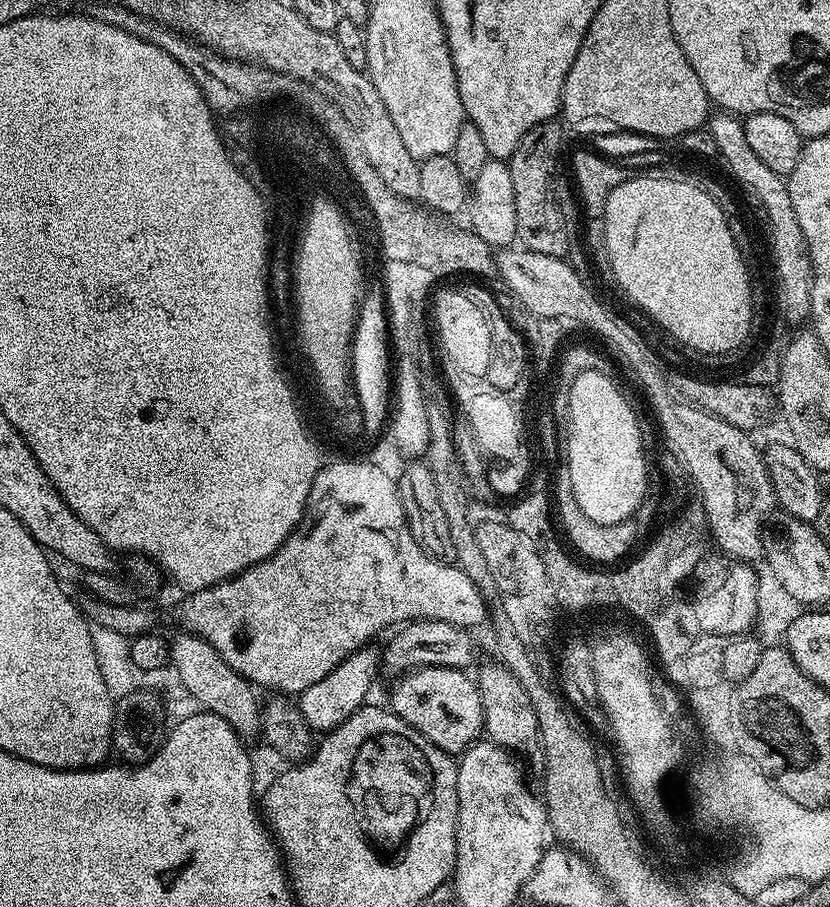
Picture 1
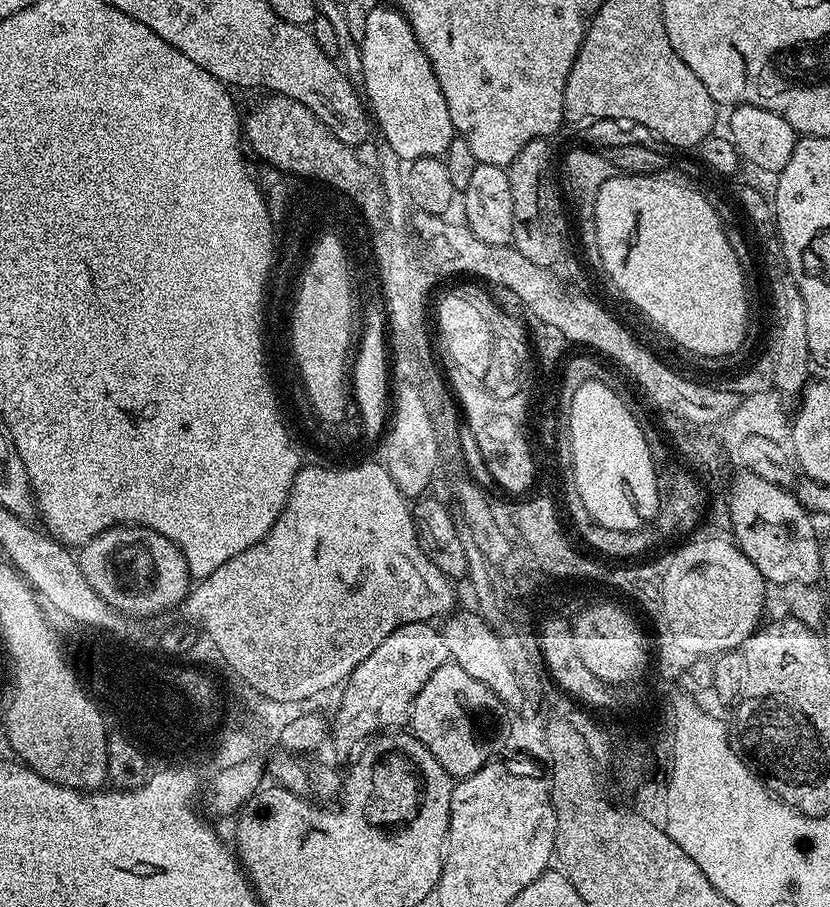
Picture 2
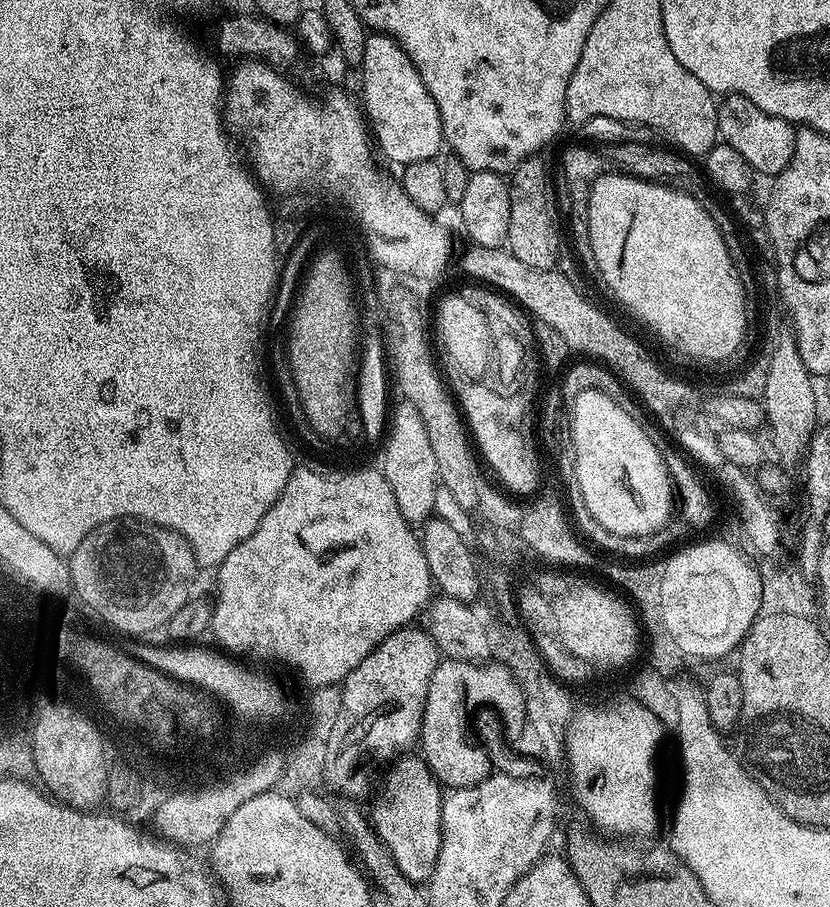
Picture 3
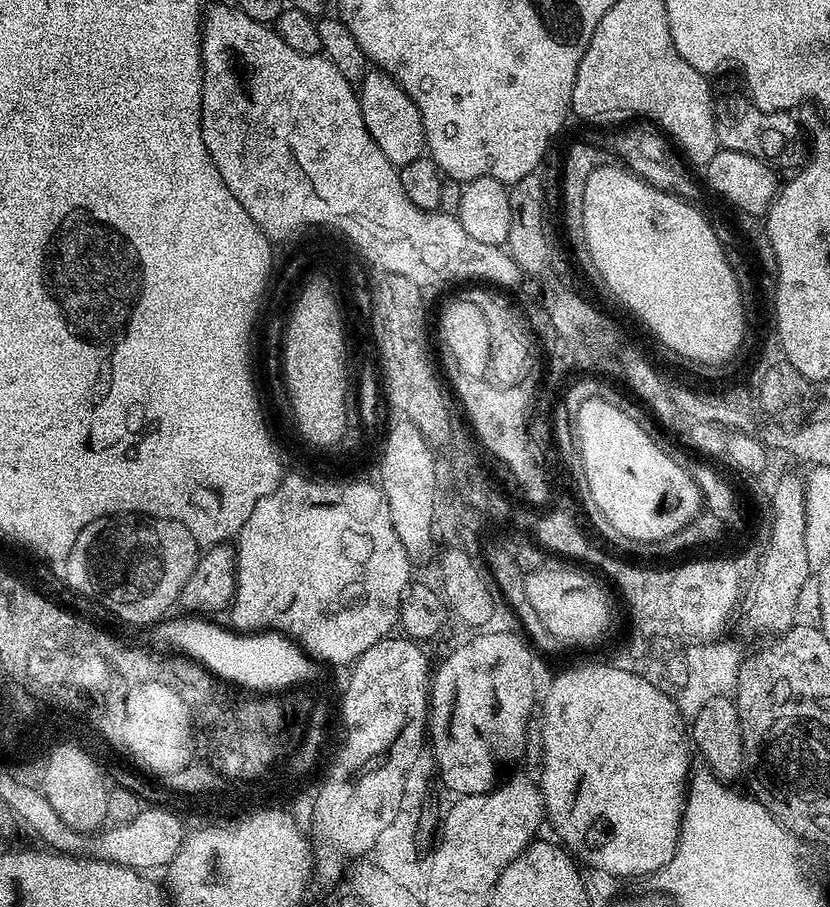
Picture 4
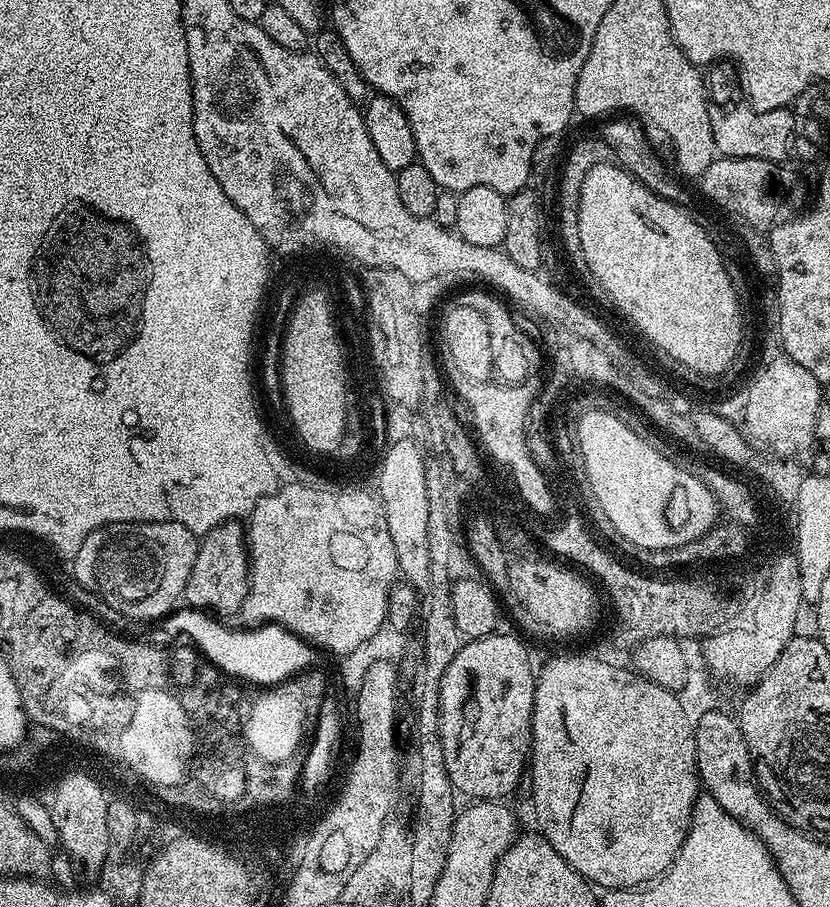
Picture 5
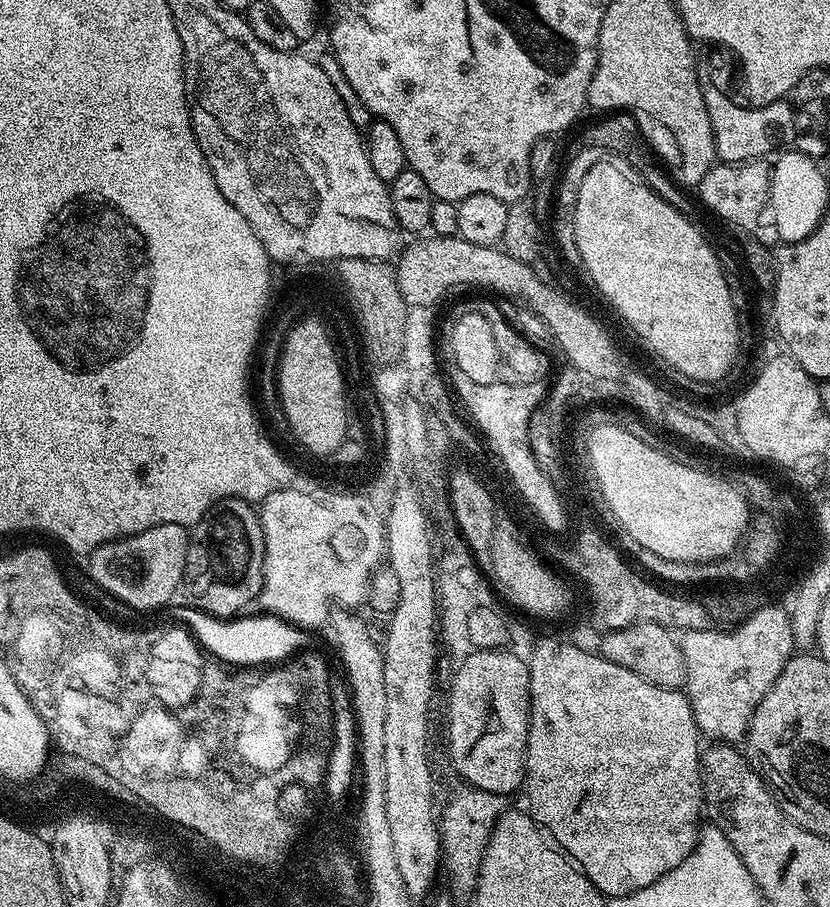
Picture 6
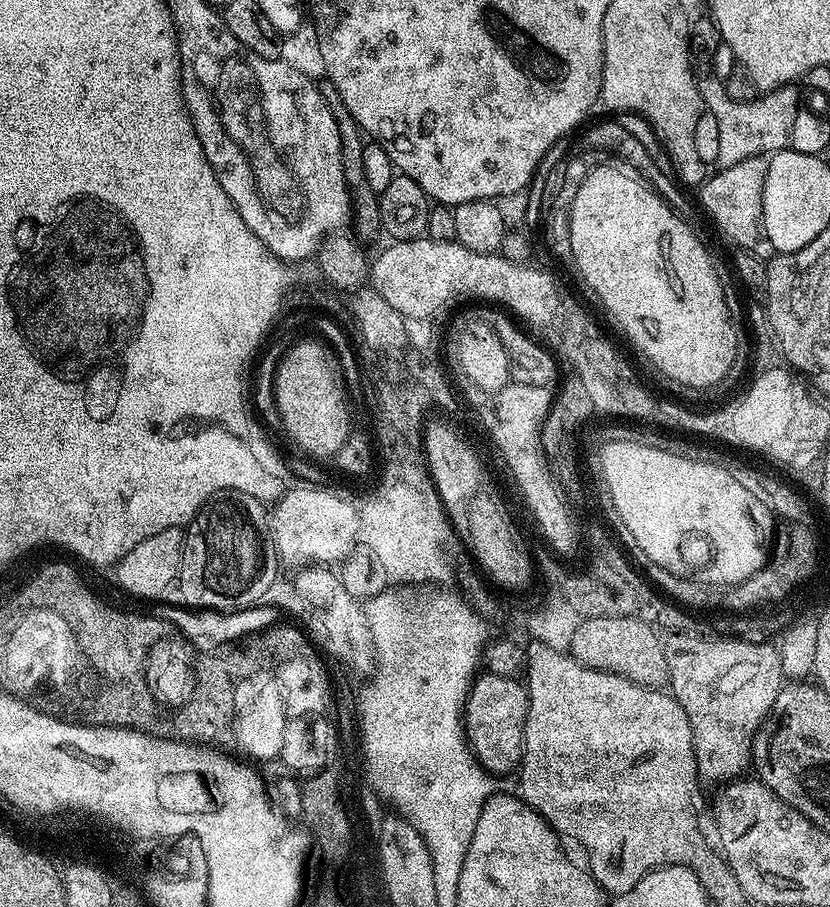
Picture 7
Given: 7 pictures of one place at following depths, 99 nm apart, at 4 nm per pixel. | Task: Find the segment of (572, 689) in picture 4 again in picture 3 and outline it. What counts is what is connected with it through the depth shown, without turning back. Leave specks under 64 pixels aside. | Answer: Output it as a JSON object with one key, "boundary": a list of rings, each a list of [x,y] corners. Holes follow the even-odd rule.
{"boundary":[[[627,699],[590,710],[581,707],[566,728],[577,744],[592,738],[583,744],[567,775],[581,810],[612,838],[648,836],[656,828],[656,751],[662,748],[661,723],[643,702]]]}

